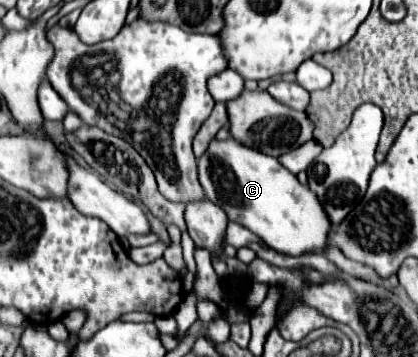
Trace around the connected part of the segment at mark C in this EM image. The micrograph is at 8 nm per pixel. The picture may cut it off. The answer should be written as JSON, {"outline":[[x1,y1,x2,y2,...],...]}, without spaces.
{"outline":[[229,137,225,141,213,139,209,149,203,153,203,157,199,157,197,163,199,163,199,183,205,191,205,197,209,201,213,201,215,205,219,205,227,213,229,221,235,221,235,223,247,227,271,249,297,257,297,255,305,255,305,253,323,251,329,245,329,233,331,233,333,225,331,225,329,215,325,213,323,205,317,201,315,193,307,185,301,185,299,179,291,171,287,171,277,159,263,155,261,151,241,147,239,141]]}

